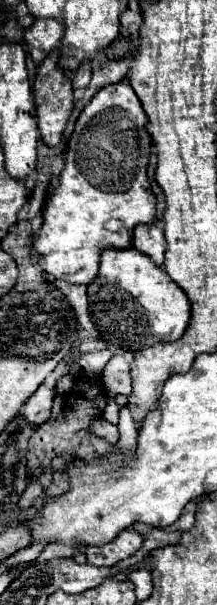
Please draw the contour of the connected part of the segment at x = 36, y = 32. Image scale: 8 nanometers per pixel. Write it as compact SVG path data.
M36 19L30 29L26 29L24 39L28 43L30 55L36 63L40 63L52 49L58 47L62 39L62 23L54 19Z

